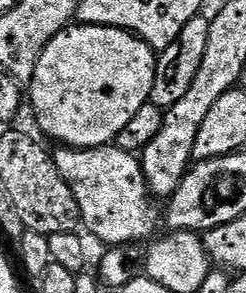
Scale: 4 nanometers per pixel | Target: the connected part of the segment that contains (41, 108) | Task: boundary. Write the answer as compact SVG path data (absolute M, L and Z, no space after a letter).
M73 24L58 32L46 44L30 83L32 110L43 137L77 150L115 143L134 112L150 101L157 61L157 51L128 30Z

